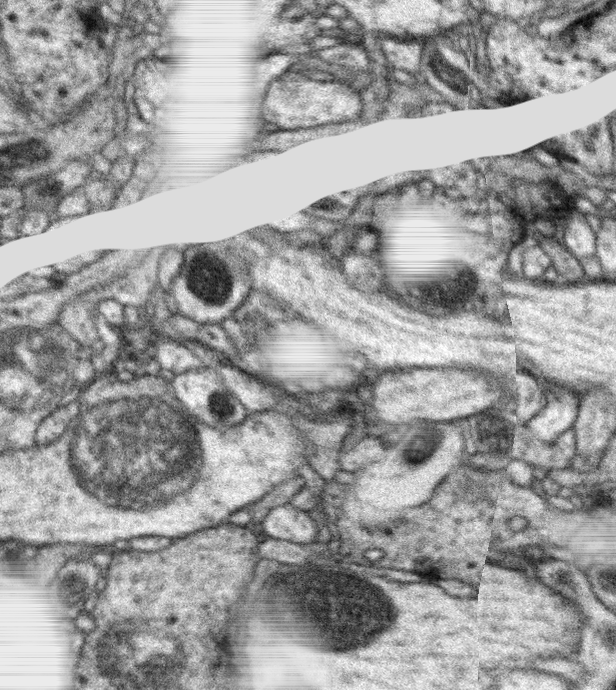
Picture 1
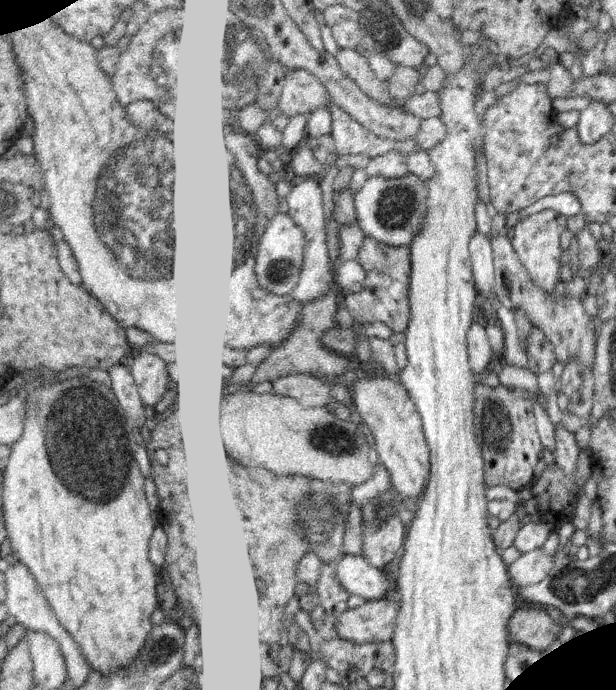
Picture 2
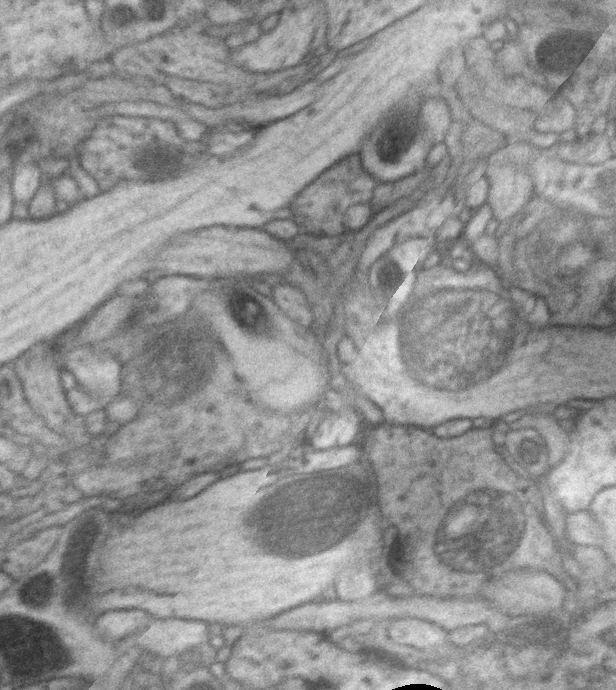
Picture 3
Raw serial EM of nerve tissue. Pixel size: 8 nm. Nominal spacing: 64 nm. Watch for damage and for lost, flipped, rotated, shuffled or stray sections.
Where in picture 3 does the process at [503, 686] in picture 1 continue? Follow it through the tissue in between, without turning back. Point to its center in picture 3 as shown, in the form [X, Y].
[111, 625]

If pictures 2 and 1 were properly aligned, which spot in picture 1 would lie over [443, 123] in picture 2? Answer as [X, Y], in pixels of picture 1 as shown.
[139, 162]

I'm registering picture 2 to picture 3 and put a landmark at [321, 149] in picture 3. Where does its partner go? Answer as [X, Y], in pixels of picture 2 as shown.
[428, 274]

